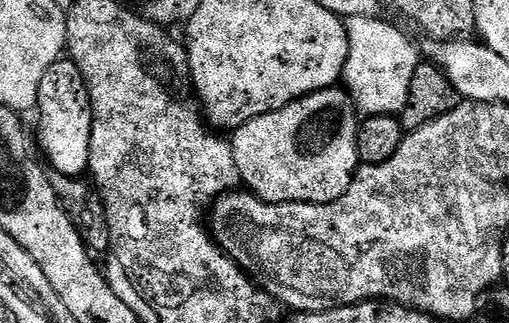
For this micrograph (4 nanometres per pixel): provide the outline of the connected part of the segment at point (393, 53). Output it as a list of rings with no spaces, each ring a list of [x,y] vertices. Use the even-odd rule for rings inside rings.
[[[350,16],[347,17],[346,27],[348,29],[348,57],[342,84],[352,95],[357,109],[365,117],[396,116],[403,113],[410,94],[410,82],[414,78],[414,70],[422,60],[418,48],[412,45],[412,40],[406,33],[399,32],[392,24],[387,24],[384,18]]]

